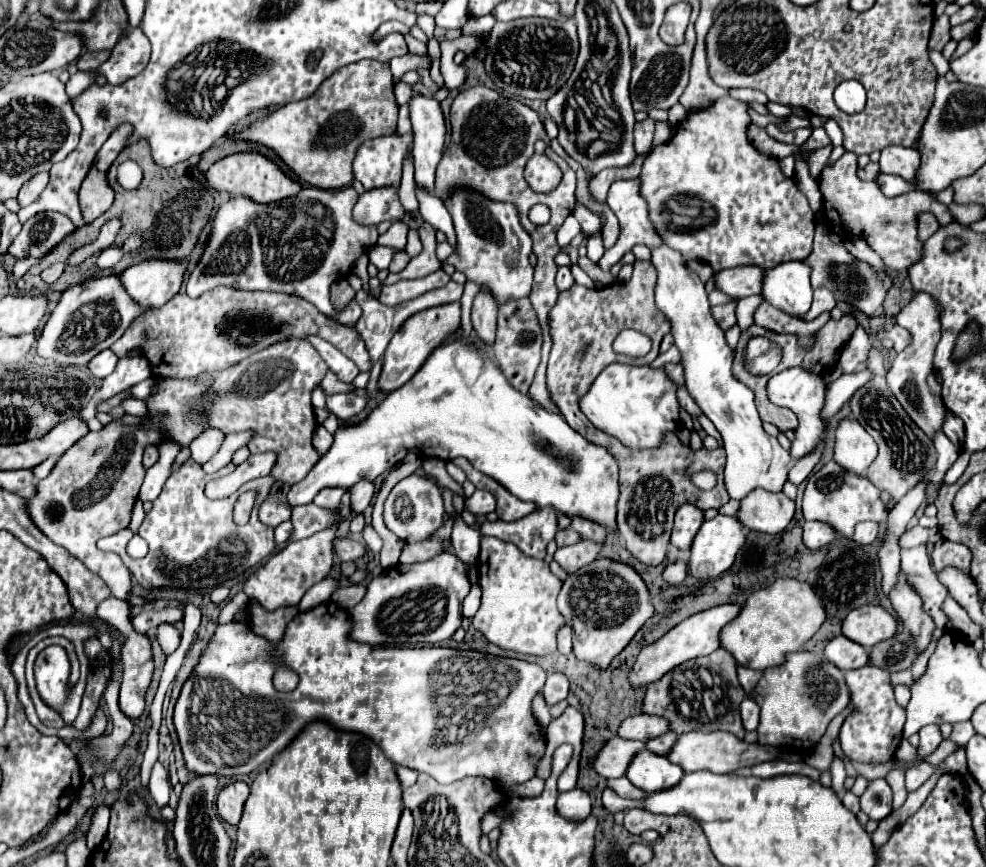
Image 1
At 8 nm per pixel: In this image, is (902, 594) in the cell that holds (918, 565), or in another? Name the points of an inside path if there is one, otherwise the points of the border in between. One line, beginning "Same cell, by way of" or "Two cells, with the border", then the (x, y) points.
Two cells, with the border (900, 574), (904, 575), (904, 578), (907, 580), (907, 583), (921, 596), (922, 606), (924, 607), (924, 610), (933, 618), (936, 627)

